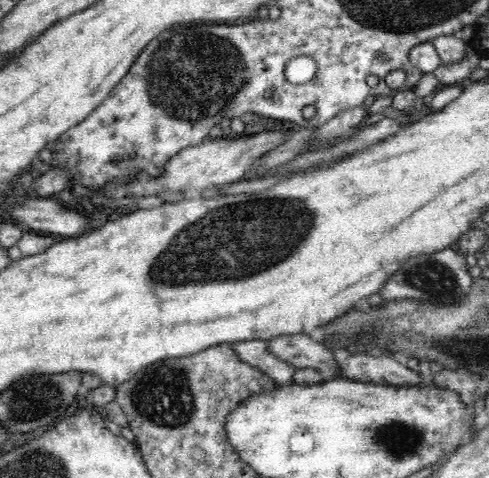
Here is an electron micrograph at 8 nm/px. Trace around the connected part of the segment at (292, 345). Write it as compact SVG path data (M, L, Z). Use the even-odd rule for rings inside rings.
M280 335L267 340L266 344L274 356L297 369L316 369L324 381L339 378L339 355L308 335Z

